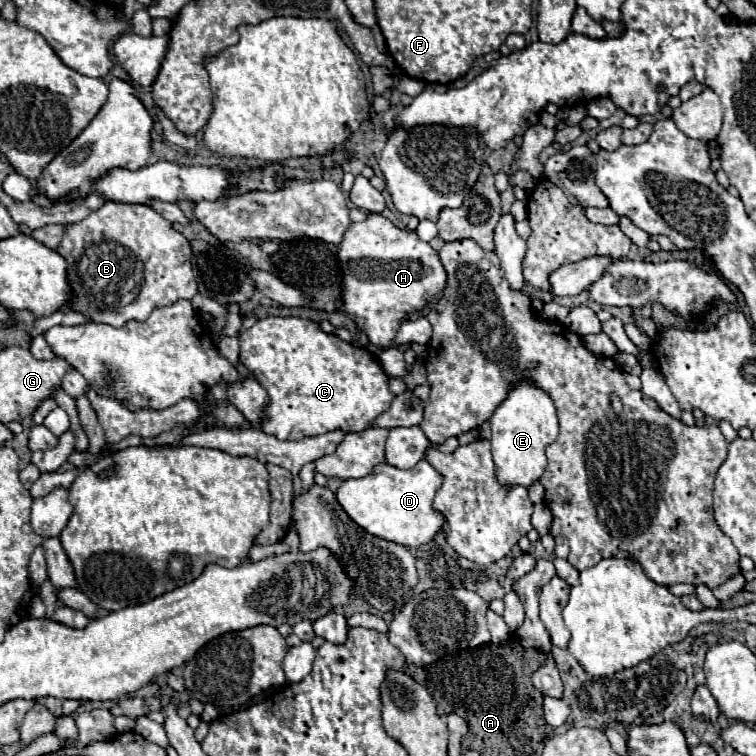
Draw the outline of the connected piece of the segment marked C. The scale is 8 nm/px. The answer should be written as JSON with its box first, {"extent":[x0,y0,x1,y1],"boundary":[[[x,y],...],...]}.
{"extent":[240,316,394,440],"boundary":[[[270,316],[270,318],[262,318],[258,320],[252,328],[246,328],[240,332],[240,362],[246,366],[246,370],[266,388],[268,396],[270,396],[270,404],[266,408],[266,414],[268,418],[260,424],[260,428],[266,432],[266,434],[274,434],[278,440],[300,440],[300,438],[306,438],[306,436],[320,436],[320,434],[326,434],[326,432],[332,432],[332,430],[342,430],[344,434],[348,432],[360,432],[360,430],[366,430],[368,426],[372,426],[372,422],[390,408],[390,402],[394,398],[394,394],[388,390],[388,376],[384,374],[378,358],[368,350],[368,348],[362,348],[362,346],[354,346],[350,342],[344,342],[340,340],[338,336],[334,334],[324,334],[312,320],[304,320],[304,318],[276,318],[276,316]]]}

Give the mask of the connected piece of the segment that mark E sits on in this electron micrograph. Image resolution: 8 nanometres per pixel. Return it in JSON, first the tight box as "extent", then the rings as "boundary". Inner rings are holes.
{"extent":[490,378,558,488],"boundary":[[[520,378],[510,386],[506,400],[494,410],[490,424],[492,424],[492,456],[500,484],[504,486],[522,484],[528,488],[542,476],[546,468],[544,448],[558,438],[558,416],[552,398],[530,378]]]}

